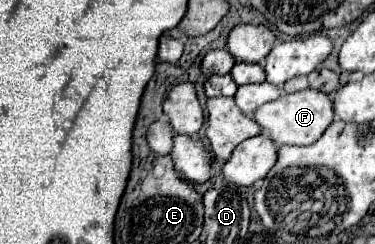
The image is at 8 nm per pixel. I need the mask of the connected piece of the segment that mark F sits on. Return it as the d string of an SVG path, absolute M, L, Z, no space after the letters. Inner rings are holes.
M307 88L301 92L293 92L293 94L281 94L277 100L271 100L259 106L253 118L277 146L283 146L283 144L307 146L321 138L321 134L333 122L335 114L331 108L331 98L327 94Z

